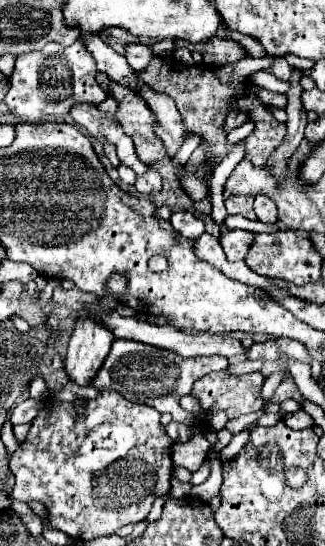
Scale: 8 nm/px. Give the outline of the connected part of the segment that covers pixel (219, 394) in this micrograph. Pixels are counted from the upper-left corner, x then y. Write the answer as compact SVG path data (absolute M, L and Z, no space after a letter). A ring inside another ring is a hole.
M225 370L221 372L211 372L203 378L199 378L193 386L193 396L199 398L201 402L201 412L197 416L197 424L203 428L209 428L209 420L215 412L223 410L227 412L229 418L239 418L241 414L257 412L263 408L263 398L261 398L261 386L263 386L263 374L253 372L253 374L243 374L243 376L229 376Z

